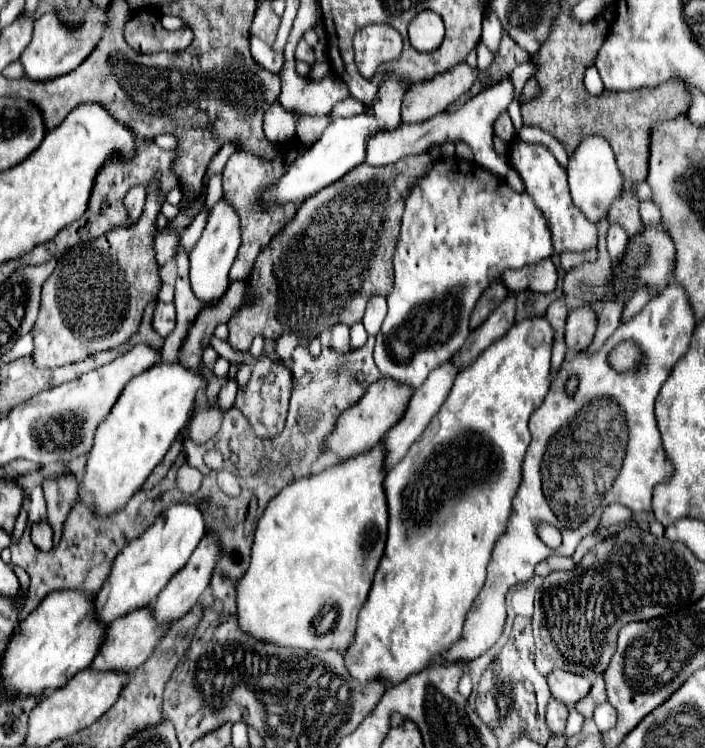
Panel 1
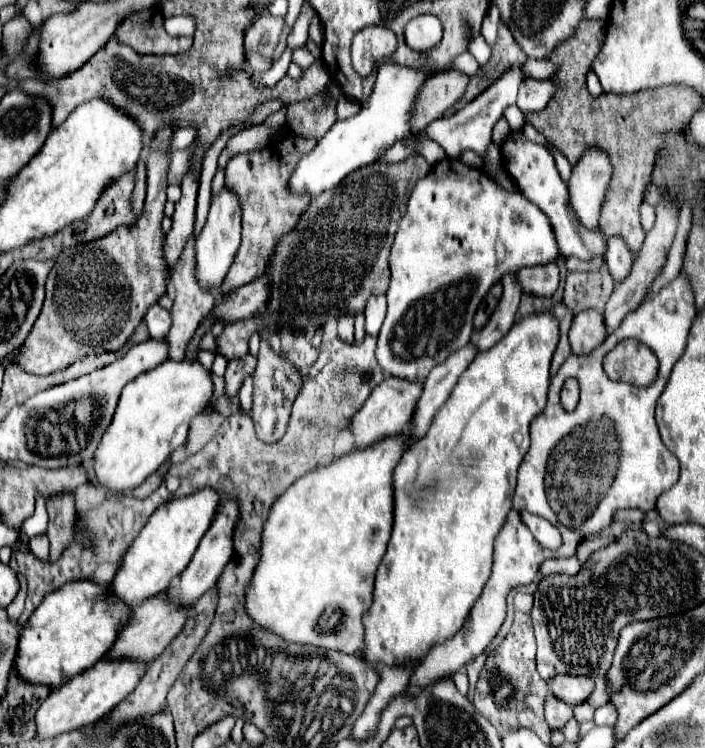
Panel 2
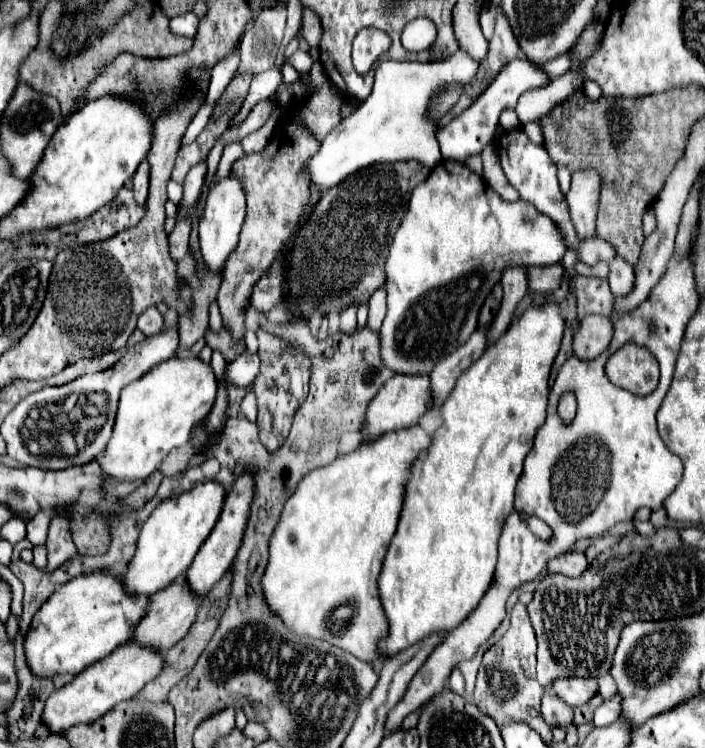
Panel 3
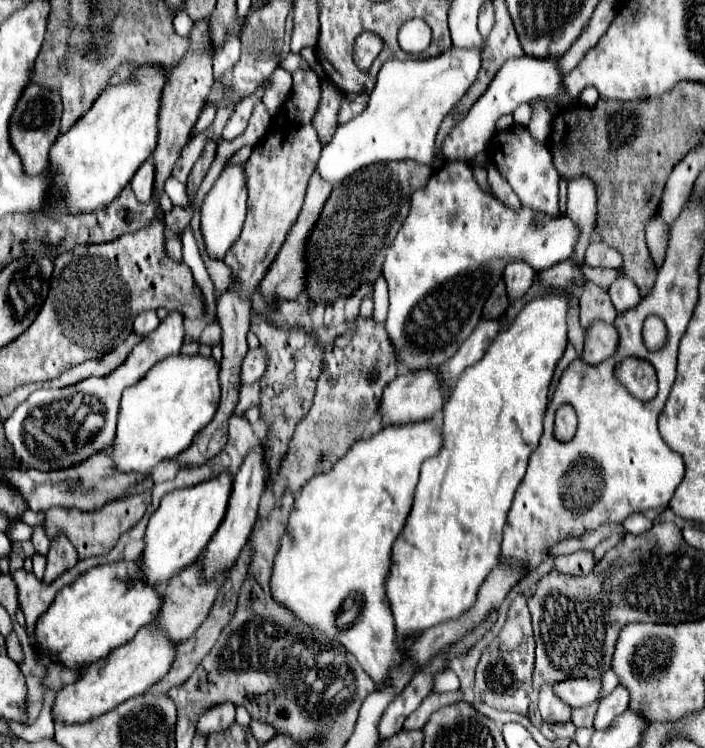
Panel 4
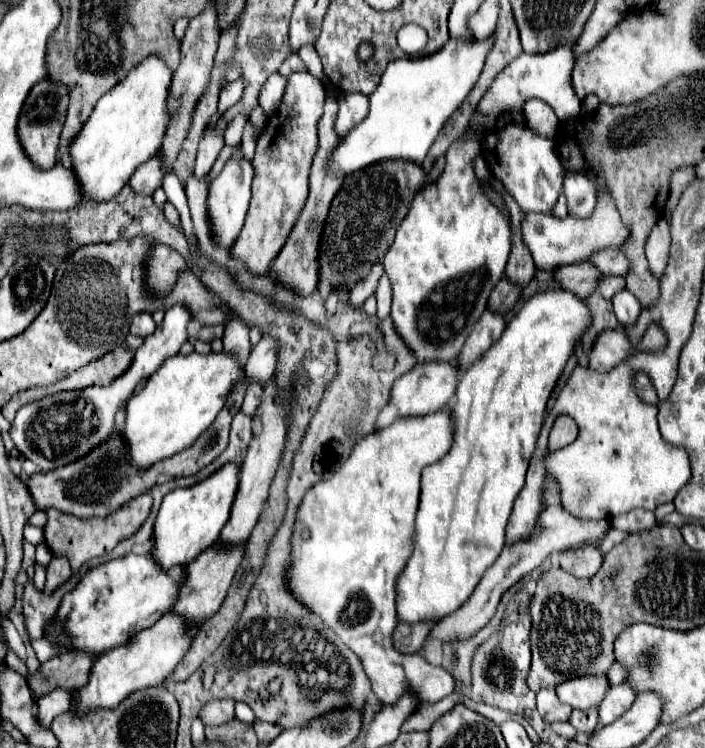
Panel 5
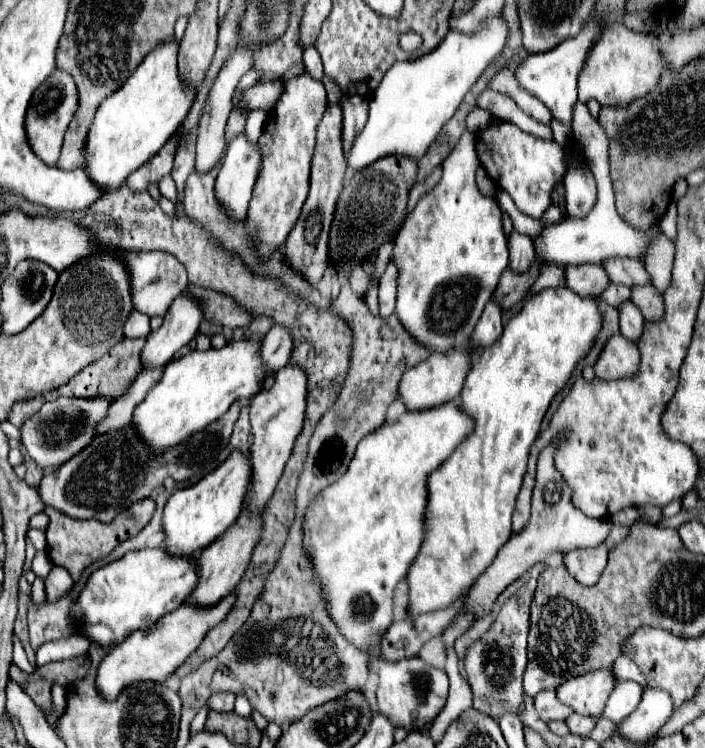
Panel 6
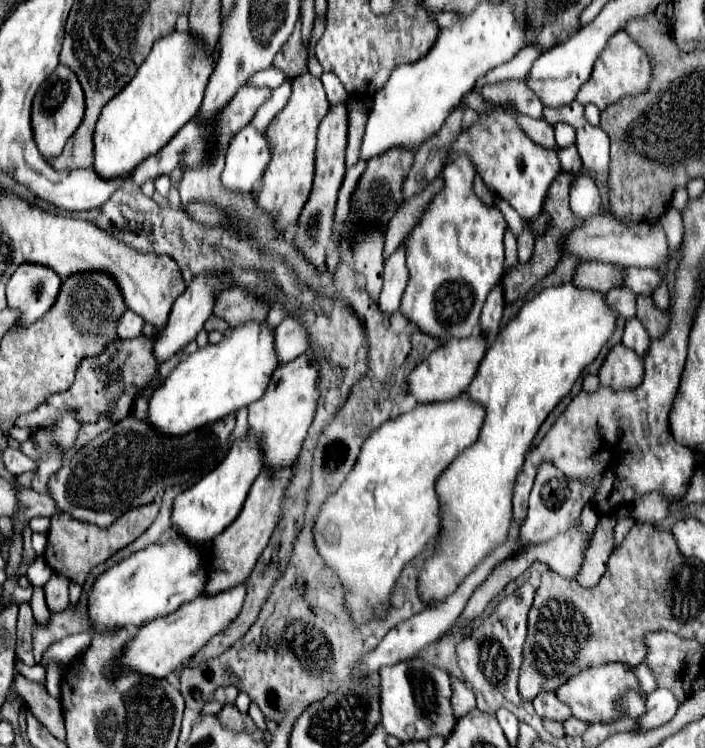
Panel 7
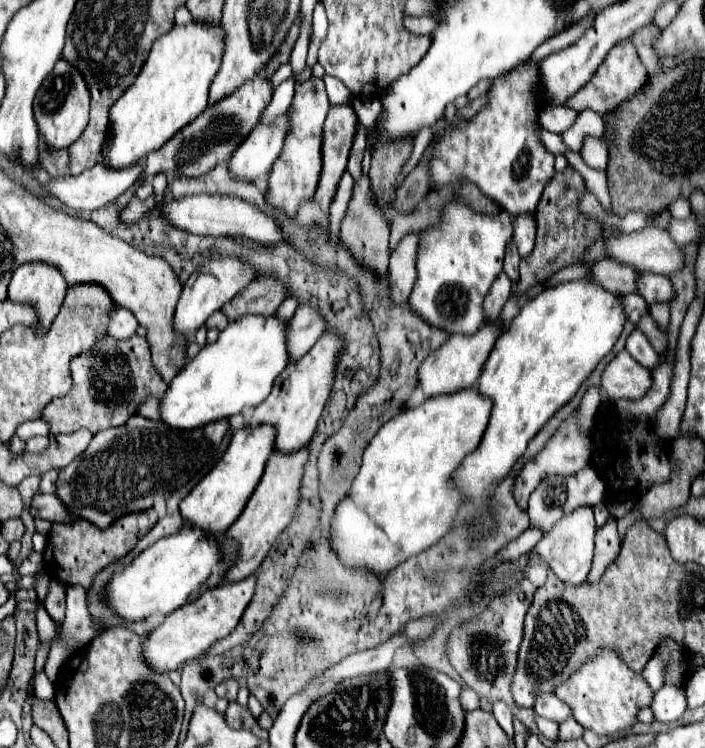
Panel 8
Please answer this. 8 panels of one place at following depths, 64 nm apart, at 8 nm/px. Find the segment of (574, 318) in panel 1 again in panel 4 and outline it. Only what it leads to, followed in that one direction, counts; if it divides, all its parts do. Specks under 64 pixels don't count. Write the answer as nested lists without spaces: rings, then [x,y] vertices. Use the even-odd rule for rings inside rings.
[[[594,322],[584,342],[584,362],[596,366],[608,360],[618,348],[618,330],[606,322]]]

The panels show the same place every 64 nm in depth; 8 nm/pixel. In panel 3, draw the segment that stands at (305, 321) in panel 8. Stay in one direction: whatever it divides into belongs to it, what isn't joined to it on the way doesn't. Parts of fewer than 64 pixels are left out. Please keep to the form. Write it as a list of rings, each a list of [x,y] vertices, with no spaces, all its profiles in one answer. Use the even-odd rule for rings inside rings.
[[[244,350],[232,364],[228,364],[228,384],[234,386],[250,386],[258,376],[260,358],[258,354],[250,354]]]

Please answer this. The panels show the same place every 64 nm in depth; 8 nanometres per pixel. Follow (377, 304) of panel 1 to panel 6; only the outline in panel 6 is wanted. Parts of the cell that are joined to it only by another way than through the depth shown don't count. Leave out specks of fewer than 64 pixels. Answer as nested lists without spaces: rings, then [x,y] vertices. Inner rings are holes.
[[[390,260],[386,272],[380,278],[380,316],[388,318],[396,308],[396,264]]]

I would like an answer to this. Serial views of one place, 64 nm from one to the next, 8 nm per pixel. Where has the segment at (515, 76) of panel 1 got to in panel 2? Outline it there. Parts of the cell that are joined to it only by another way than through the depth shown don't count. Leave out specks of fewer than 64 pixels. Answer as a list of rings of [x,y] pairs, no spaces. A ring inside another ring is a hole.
[[[528,60],[524,64],[524,72],[528,78],[536,76],[540,80],[548,80],[548,76],[556,74],[556,64],[552,60]]]

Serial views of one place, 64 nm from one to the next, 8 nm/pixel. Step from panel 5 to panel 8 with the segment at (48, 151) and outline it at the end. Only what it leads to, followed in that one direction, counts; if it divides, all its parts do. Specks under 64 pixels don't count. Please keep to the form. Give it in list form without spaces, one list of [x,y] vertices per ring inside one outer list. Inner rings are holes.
[[[60,58],[52,74],[40,86],[34,100],[34,118],[38,130],[50,146],[68,148],[80,138],[84,126],[88,126],[88,114],[90,114],[90,92],[88,86],[84,84],[84,76],[80,76],[80,72],[72,64]]]

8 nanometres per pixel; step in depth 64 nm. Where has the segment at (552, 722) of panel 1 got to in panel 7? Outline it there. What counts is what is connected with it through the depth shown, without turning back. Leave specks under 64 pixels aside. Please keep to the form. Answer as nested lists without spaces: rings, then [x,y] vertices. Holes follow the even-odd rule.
[[[540,692],[540,696],[534,698],[534,710],[540,718],[548,718],[548,720],[556,720],[556,722],[564,722],[568,720],[570,708],[564,706],[554,692]]]

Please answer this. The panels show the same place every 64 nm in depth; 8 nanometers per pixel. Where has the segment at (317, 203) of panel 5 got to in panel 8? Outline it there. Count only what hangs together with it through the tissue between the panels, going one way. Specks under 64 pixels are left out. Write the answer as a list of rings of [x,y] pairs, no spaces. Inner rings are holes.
[[[330,106],[326,124],[324,124],[324,168],[320,176],[318,190],[314,194],[314,200],[322,206],[322,212],[328,214],[328,206],[334,198],[336,186],[346,170],[348,154],[356,136],[358,116],[352,110],[352,106]]]

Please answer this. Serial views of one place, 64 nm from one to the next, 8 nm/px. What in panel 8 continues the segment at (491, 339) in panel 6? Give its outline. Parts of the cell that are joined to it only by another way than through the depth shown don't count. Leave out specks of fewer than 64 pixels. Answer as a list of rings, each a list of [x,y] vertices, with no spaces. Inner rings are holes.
[[[502,272],[502,274],[494,280],[494,284],[492,284],[492,288],[490,288],[490,292],[488,292],[486,300],[484,300],[486,316],[488,316],[490,320],[496,320],[496,318],[498,318],[502,306],[506,304],[508,296],[510,296],[510,290],[512,290],[512,282],[510,282],[510,278]]]

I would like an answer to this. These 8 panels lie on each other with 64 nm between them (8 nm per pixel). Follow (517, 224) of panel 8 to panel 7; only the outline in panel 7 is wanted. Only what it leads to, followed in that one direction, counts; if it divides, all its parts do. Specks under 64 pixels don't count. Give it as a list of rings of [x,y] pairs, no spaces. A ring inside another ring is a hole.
[[[527,220],[527,226],[524,231],[517,236],[517,252],[520,264],[528,262],[528,258],[532,256],[534,250],[535,237],[529,228],[530,220]]]

